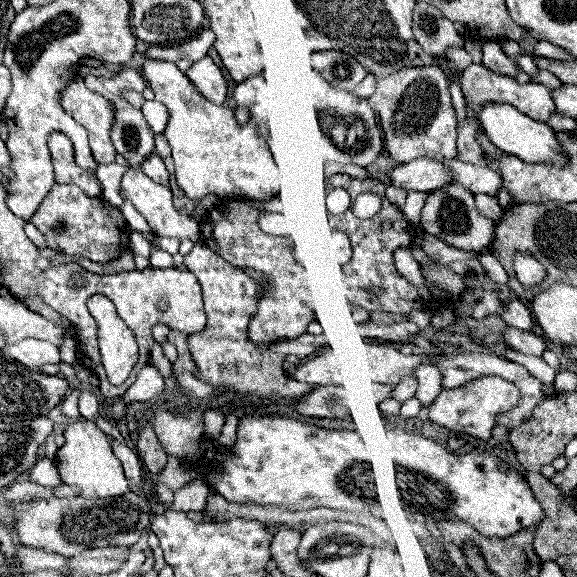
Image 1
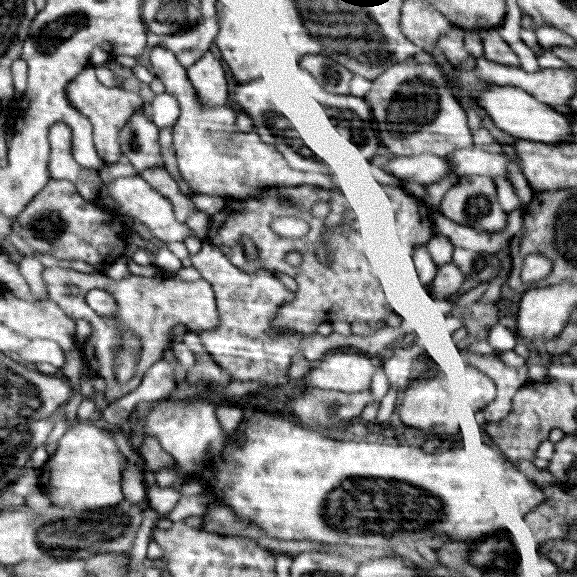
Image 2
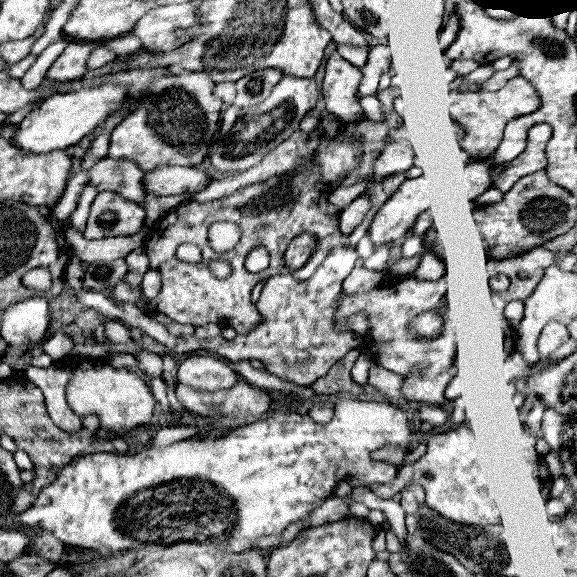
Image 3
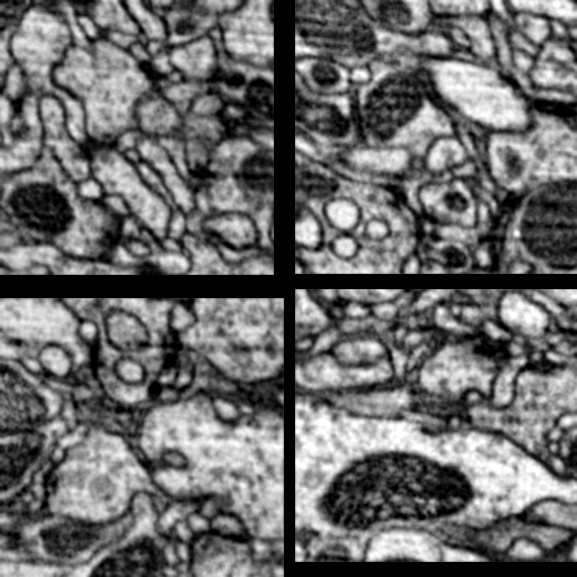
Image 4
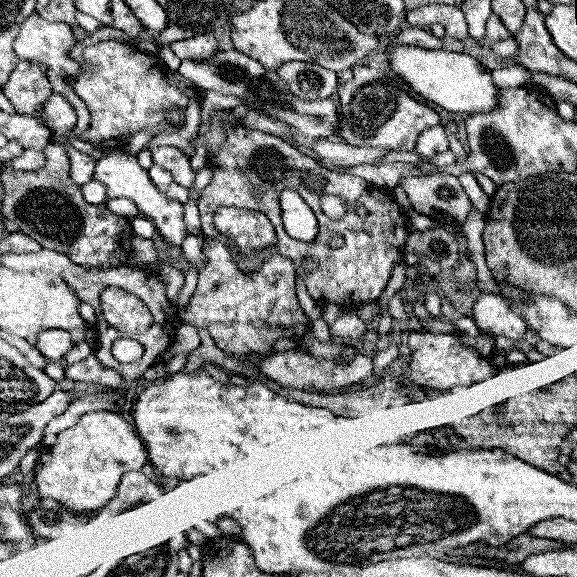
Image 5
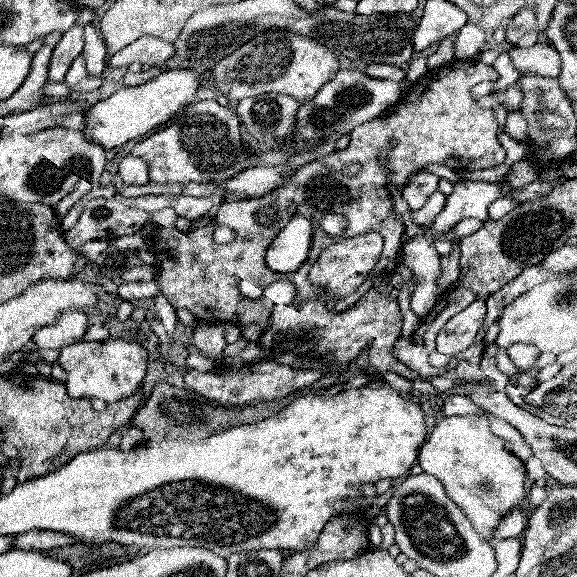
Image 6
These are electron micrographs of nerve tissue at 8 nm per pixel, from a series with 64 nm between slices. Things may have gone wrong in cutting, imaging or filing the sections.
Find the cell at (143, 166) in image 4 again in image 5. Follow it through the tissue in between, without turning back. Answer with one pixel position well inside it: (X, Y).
(159, 176)

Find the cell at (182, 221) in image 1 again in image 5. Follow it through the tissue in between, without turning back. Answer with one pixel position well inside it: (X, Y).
(124, 179)

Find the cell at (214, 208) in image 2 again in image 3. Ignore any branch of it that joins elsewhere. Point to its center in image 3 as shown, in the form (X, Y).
(343, 197)

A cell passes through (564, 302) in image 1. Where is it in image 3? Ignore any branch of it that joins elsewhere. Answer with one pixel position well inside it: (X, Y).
(24, 323)

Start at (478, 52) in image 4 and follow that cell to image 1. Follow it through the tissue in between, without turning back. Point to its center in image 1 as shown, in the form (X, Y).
(494, 58)

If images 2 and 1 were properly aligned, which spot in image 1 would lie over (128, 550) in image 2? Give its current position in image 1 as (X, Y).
(134, 543)

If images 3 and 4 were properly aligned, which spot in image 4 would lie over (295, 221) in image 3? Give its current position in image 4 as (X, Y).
(246, 202)

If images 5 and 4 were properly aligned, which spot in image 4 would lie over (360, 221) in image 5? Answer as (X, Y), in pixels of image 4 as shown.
(370, 230)

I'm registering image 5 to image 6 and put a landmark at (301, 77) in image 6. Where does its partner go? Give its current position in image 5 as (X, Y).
(272, 48)

